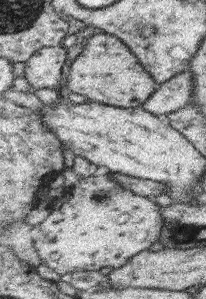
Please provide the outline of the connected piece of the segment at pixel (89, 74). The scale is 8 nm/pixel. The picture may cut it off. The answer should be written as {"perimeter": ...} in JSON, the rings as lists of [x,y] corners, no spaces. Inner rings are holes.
{"perimeter":[[[107,33],[97,35],[83,51],[83,55],[75,61],[67,85],[71,91],[87,95],[93,101],[117,107],[139,107],[147,103],[159,87],[153,75],[141,65],[139,57],[131,51],[128,43],[119,36]]]}

